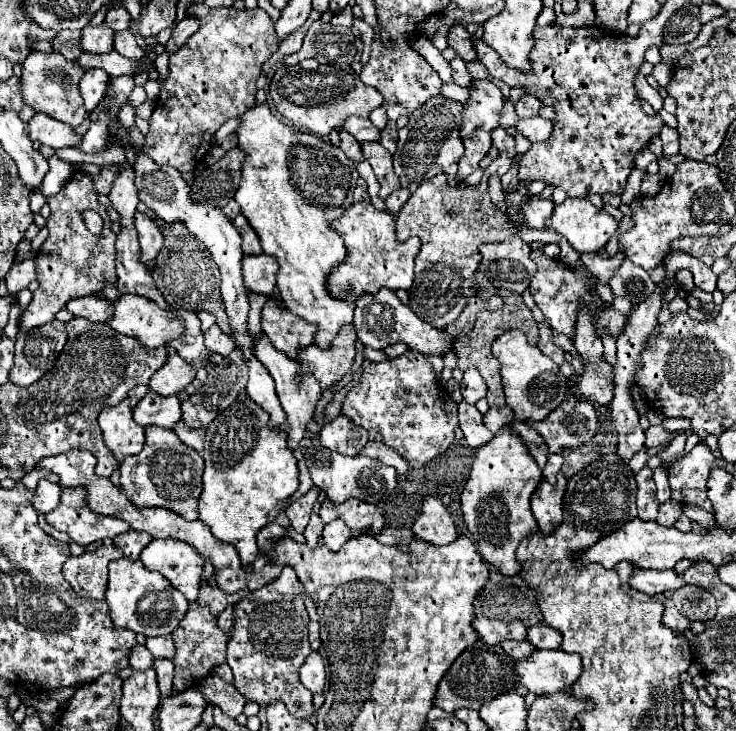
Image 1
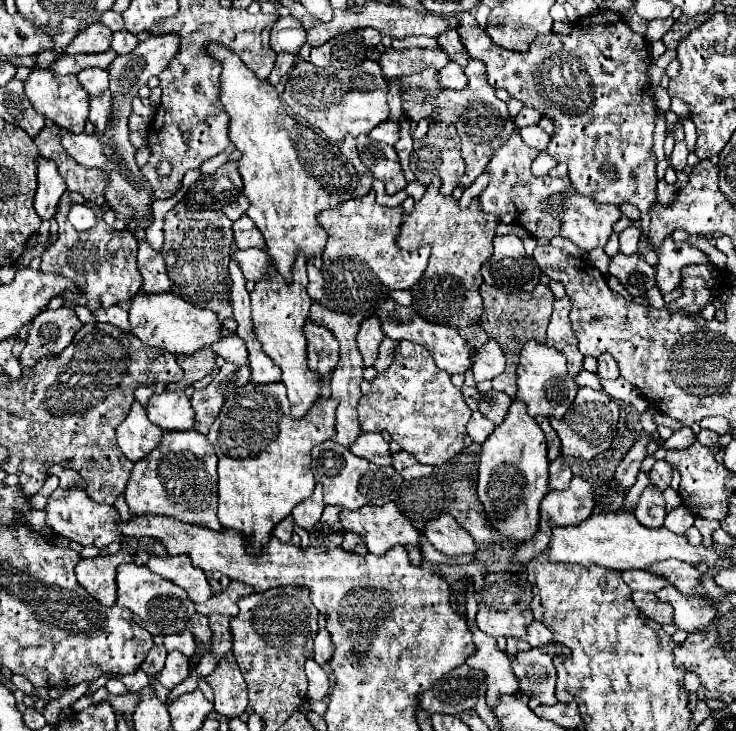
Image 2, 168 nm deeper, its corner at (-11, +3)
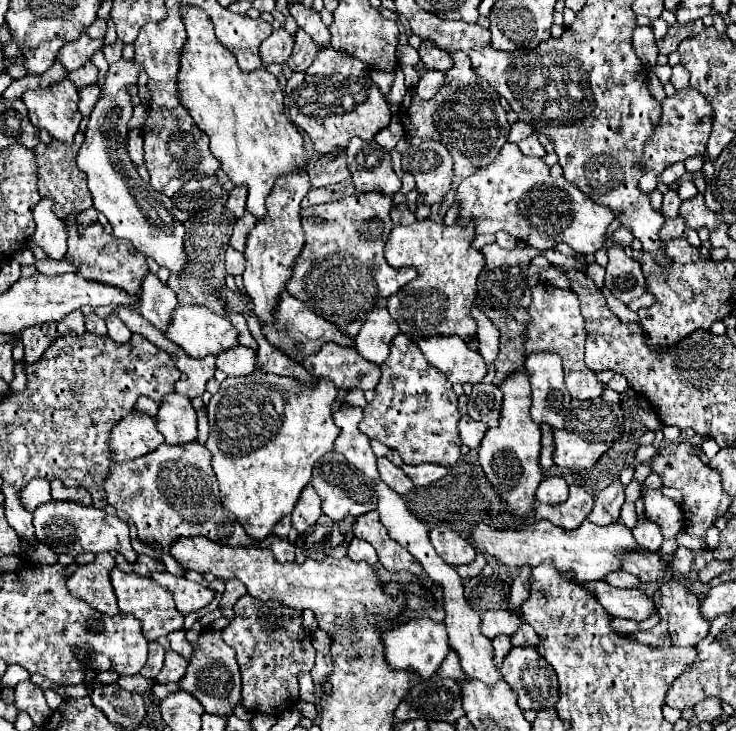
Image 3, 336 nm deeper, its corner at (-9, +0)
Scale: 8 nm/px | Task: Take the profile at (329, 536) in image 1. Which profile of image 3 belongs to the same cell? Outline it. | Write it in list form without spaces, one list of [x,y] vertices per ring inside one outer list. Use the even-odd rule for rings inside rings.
[[[352,538],[350,548],[348,548],[348,556],[352,560],[356,560],[356,562],[360,562],[360,560],[364,560],[368,564],[376,564],[378,562],[376,550],[366,540],[360,540],[360,538]]]

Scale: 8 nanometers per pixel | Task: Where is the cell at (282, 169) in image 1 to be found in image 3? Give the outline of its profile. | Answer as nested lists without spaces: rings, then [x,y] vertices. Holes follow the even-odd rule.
[[[182,8],[182,18],[186,24],[188,40],[180,56],[180,100],[188,108],[196,126],[208,134],[210,150],[220,160],[222,170],[226,170],[226,174],[236,182],[236,186],[248,188],[246,210],[250,210],[258,220],[262,220],[266,216],[266,198],[270,196],[276,180],[294,172],[308,172],[308,158],[301,135],[305,132],[292,122],[288,107],[284,105],[286,98],[278,86],[276,76],[272,76],[266,68],[242,72],[236,64],[234,54],[218,42],[214,26],[202,10]]]

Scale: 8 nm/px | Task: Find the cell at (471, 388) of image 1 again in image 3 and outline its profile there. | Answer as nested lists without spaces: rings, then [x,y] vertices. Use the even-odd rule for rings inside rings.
[[[472,306],[470,314],[472,314],[472,318],[474,318],[476,324],[478,324],[478,332],[476,332],[476,338],[478,338],[478,342],[480,342],[478,352],[482,354],[484,362],[490,366],[490,364],[496,362],[496,358],[498,358],[498,354],[500,354],[500,332],[498,332],[498,328],[482,314],[482,310],[478,310],[476,306]]]

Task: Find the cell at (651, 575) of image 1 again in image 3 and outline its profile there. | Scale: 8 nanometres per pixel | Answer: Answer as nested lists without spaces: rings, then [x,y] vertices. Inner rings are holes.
[[[618,570],[618,572],[612,572],[610,576],[604,578],[610,586],[616,586],[616,588],[640,588],[640,580],[638,576],[630,574],[630,572],[624,572],[624,570]]]

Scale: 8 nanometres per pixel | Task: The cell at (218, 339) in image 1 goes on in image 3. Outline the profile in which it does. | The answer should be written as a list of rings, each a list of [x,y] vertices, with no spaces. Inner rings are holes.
[[[238,344],[238,346],[218,354],[216,356],[216,366],[226,376],[246,376],[254,370],[254,356],[256,356],[254,350]]]

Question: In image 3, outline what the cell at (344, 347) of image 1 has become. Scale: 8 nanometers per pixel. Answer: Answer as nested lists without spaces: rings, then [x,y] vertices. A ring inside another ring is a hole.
[[[374,308],[360,334],[356,336],[356,350],[372,364],[382,364],[388,356],[388,346],[392,338],[400,334],[398,324],[394,318],[388,314],[386,308]]]

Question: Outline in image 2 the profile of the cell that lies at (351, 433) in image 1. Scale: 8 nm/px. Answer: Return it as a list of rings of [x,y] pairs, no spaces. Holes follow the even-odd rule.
[[[362,433],[358,437],[358,441],[350,447],[350,451],[354,455],[360,455],[360,457],[376,463],[376,465],[392,465],[390,447],[382,439],[380,433]]]

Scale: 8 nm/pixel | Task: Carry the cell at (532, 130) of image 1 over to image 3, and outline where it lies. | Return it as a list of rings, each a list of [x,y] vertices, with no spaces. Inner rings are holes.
[[[534,134],[528,136],[528,138],[524,138],[524,140],[520,140],[520,142],[518,142],[518,148],[520,148],[522,154],[526,154],[526,156],[544,156],[544,154],[546,154],[544,146],[538,142],[538,138],[536,138]]]

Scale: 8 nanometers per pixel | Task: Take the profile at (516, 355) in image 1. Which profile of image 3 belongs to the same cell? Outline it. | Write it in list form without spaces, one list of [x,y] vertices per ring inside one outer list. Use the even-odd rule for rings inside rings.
[[[554,352],[528,354],[524,368],[532,386],[532,408],[534,422],[562,428],[564,416],[570,408],[570,392],[562,380],[562,360]]]

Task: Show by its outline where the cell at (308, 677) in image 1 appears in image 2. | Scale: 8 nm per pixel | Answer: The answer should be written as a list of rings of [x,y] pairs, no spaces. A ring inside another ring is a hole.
[[[308,659],[306,661],[306,677],[308,677],[308,699],[322,701],[330,689],[326,671],[314,659]]]

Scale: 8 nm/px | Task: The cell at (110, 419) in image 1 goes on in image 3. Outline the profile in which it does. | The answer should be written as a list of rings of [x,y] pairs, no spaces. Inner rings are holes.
[[[132,410],[124,416],[110,434],[116,462],[128,462],[156,450],[164,442],[164,436],[156,428],[156,420],[140,410]]]

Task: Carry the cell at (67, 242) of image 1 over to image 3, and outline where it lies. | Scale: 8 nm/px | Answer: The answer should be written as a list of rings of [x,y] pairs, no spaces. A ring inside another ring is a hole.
[[[70,214],[64,220],[68,226],[68,252],[66,252],[64,260],[78,266],[76,274],[86,280],[96,280],[100,284],[110,284],[114,288],[120,288],[128,294],[138,294],[142,278],[148,272],[146,258],[140,256],[140,252],[128,240],[116,238],[114,234],[106,234],[104,226],[98,222],[86,226],[86,230],[78,230],[74,224],[76,216],[78,214]]]

